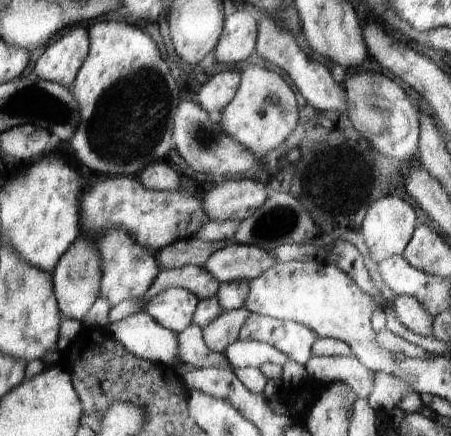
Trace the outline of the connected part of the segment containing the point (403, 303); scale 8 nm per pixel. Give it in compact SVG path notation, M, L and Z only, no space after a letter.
M406 295L398 296L393 308L394 315L408 330L423 337L434 336L435 318L424 310L417 299Z

